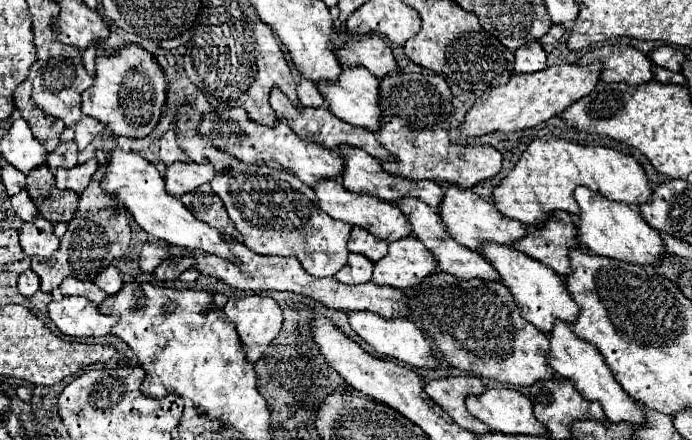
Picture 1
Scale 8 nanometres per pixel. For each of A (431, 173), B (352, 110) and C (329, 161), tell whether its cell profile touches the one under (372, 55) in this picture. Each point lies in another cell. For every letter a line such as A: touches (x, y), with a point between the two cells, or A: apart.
A: touches (390, 74)
B: touches (365, 68)
C: apart

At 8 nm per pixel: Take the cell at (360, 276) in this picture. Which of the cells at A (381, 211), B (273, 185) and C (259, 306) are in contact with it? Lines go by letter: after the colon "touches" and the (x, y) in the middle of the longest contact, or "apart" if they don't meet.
A: apart
B: touches (342, 266)
C: apart

